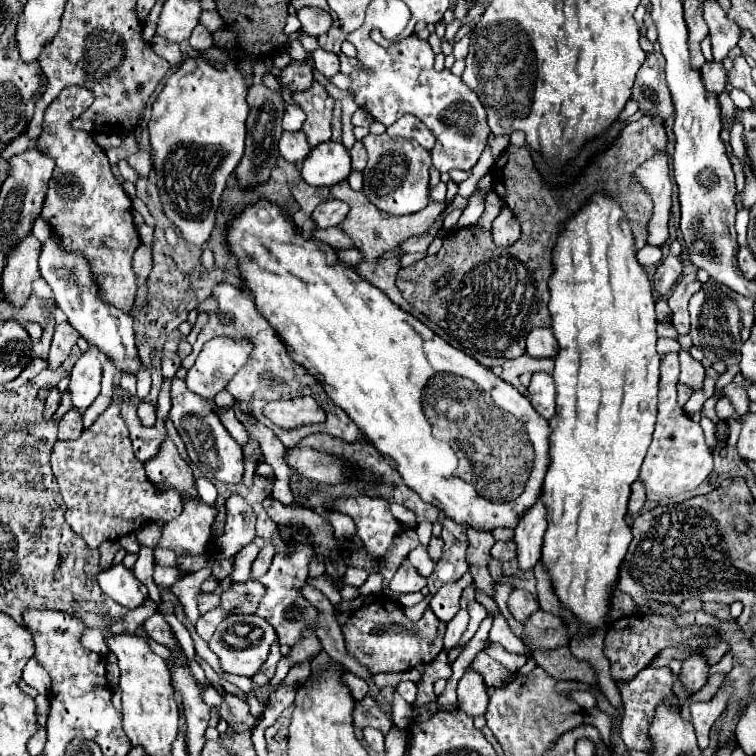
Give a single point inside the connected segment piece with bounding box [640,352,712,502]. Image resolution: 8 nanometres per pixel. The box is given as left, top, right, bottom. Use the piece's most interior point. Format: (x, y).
(678, 460)

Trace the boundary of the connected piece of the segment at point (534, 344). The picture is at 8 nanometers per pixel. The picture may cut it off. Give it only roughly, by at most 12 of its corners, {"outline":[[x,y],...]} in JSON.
{"outline":[[534,328],[526,352],[534,358],[558,354],[550,328]]}

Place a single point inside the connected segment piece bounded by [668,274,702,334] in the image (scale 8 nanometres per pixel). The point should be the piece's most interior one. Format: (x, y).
(678, 301)

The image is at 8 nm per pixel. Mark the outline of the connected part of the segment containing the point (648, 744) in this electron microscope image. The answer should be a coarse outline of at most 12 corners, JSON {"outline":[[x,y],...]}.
{"outline":[[670,668],[640,670],[618,682],[622,740],[652,752],[660,700],[676,704]]}

